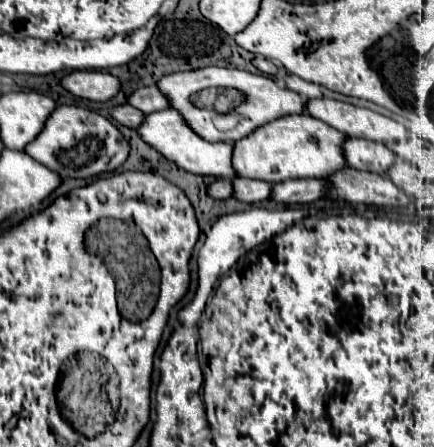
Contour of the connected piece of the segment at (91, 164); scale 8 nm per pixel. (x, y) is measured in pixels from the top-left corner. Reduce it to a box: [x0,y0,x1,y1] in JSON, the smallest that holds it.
[25,105,129,177]

